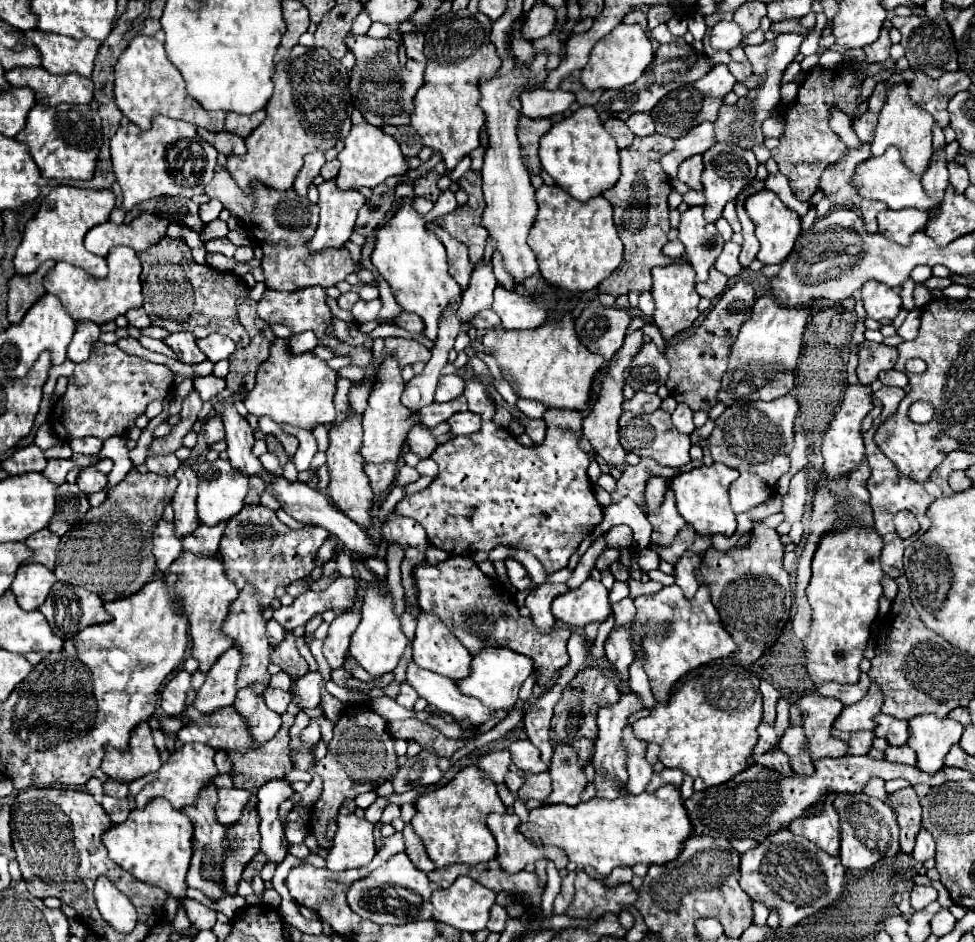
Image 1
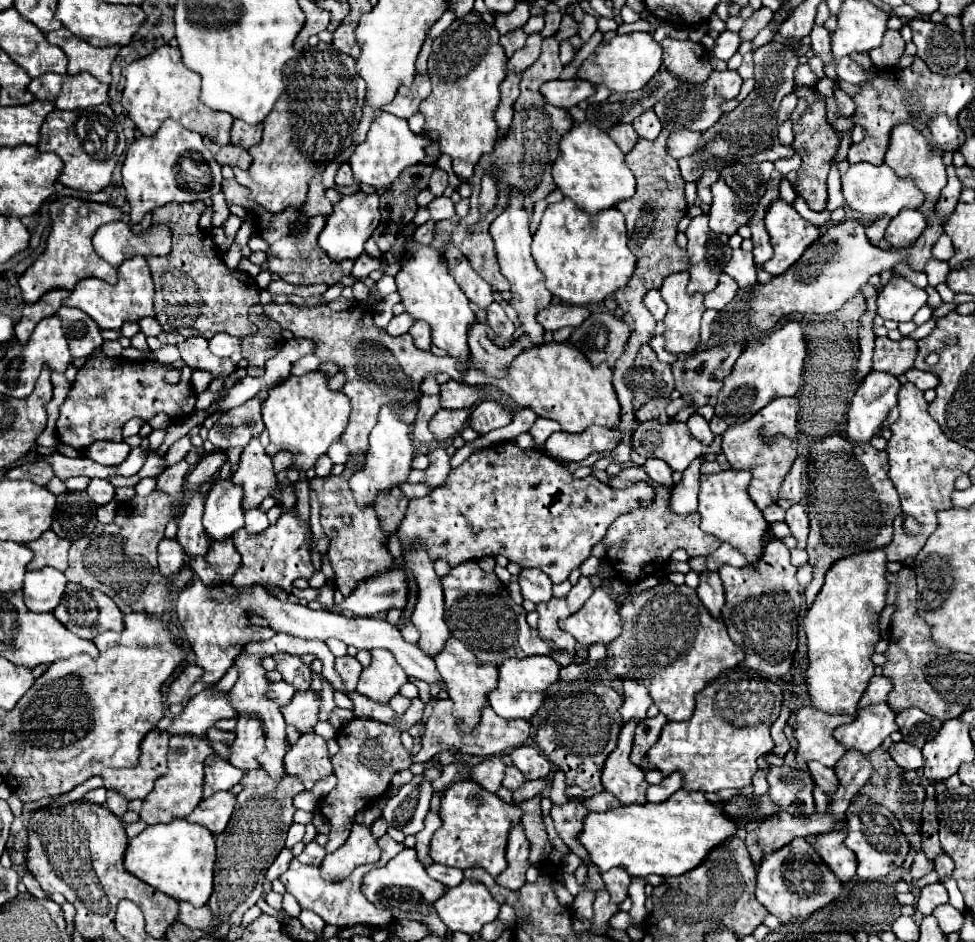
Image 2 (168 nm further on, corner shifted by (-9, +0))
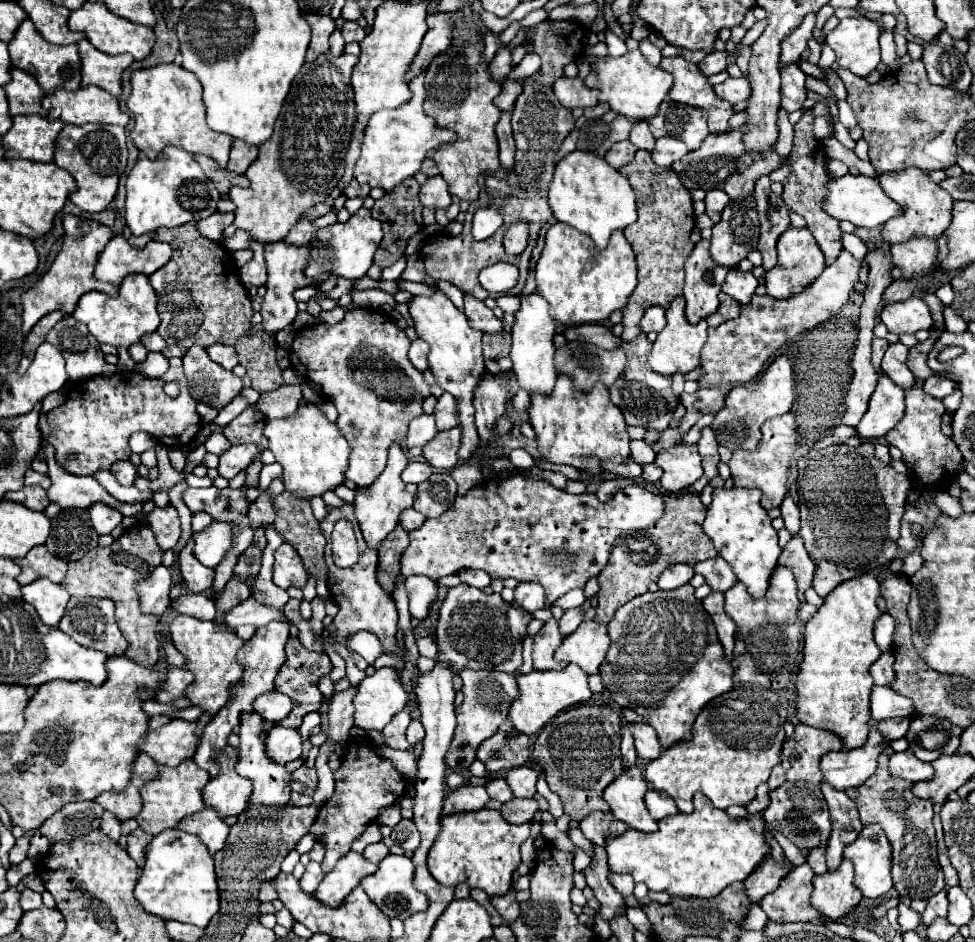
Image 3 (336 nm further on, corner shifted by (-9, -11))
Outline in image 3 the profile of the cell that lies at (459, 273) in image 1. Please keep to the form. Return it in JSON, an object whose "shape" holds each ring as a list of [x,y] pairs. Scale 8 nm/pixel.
{"shape":[[[465,295],[465,307],[463,307],[463,313],[467,315],[469,319],[469,325],[477,331],[483,331],[483,333],[495,333],[495,331],[503,331],[503,323],[501,319],[497,319],[493,315],[493,311],[481,303],[479,299],[475,299],[473,295]]]}

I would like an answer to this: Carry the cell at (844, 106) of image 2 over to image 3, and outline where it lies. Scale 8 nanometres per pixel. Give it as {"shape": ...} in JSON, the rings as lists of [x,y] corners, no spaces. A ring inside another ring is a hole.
{"shape":[[[837,123],[837,125],[835,125],[835,137],[837,137],[837,140],[842,145],[847,147],[847,149],[850,149],[850,150],[854,149],[856,142],[852,140],[847,127],[845,127],[843,123]],[[845,143],[847,143],[847,145],[845,145]]]}

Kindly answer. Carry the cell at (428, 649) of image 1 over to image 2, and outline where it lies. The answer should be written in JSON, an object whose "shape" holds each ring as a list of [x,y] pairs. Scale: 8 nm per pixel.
{"shape":[[[449,636],[443,650],[433,656],[439,674],[447,684],[447,694],[455,702],[453,714],[461,722],[461,732],[469,732],[479,722],[479,710],[487,704],[487,692],[495,690],[497,668],[489,662],[479,662],[473,652],[469,652],[457,638]]]}

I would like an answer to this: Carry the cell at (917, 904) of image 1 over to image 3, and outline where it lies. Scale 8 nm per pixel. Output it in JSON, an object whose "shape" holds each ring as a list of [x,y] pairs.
{"shape":[[[945,889],[927,901],[927,909],[921,915],[925,925],[929,925],[935,917],[947,917],[947,891]]]}

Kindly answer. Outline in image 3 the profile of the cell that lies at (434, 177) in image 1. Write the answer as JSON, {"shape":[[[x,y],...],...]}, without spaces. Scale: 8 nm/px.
{"shape":[[[441,175],[427,179],[425,185],[421,185],[419,201],[423,207],[429,209],[447,209],[451,205],[451,195],[447,191],[447,183]]]}

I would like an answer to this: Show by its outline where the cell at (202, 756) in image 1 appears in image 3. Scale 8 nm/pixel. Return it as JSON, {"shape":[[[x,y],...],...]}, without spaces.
{"shape":[[[193,759],[183,761],[175,769],[159,767],[159,777],[141,787],[143,811],[135,817],[135,821],[139,823],[139,827],[143,831],[147,831],[151,835],[159,835],[163,829],[177,827],[177,823],[183,817],[193,815],[205,807],[203,799],[201,799],[201,789],[205,787],[207,781],[209,781],[209,773],[205,769],[201,769]]]}

